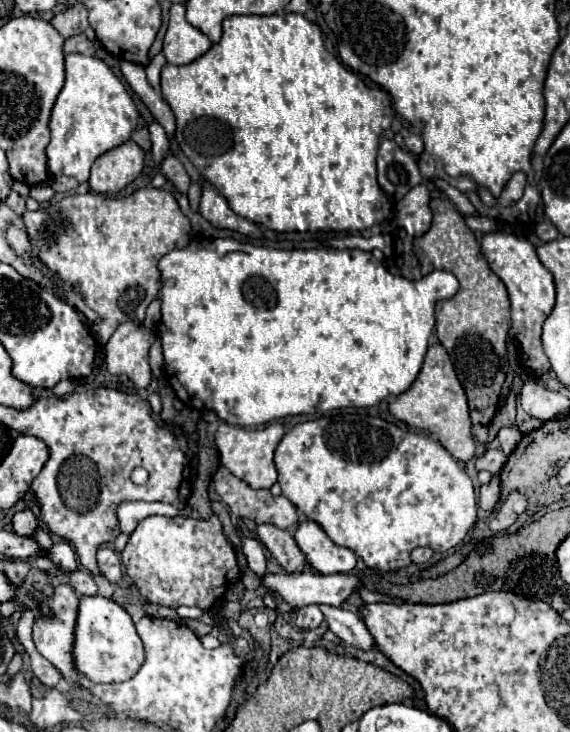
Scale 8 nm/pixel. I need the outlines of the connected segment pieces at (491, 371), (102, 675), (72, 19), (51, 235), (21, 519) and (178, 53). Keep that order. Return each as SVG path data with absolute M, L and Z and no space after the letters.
M448 198L430 202L434 220L432 228L414 240L414 254L424 270L448 270L460 280L456 296L442 300L436 310L436 336L452 358L458 380L468 396L472 424L488 426L498 410L500 390L506 378L506 336L510 328L510 300L504 282L490 270L480 252L474 232L466 226L464 216Z
M84 596L80 598L74 660L82 674L92 682L126 682L130 680L144 662L144 646L134 628L130 614L110 598Z
M76 2L72 6L68 6L64 12L56 14L50 24L64 36L64 38L70 38L74 34L80 34L88 28L88 10L82 2Z
M144 186L128 196L104 196L96 192L74 194L74 196L58 196L46 204L40 204L38 210L26 210L24 226L32 244L32 254L38 256L48 270L58 274L60 280L76 284L82 292L84 302L100 316L100 323L91 327L91 333L98 344L106 344L112 336L112 330L128 320L144 320L148 304L160 292L160 272L158 260L174 248L186 246L192 236L190 222L180 212L176 198L162 188Z
M26 508L26 510L20 510L20 512L14 514L12 524L14 524L14 532L18 536L32 536L34 528L38 526L38 518L36 518L36 514L32 510Z
M172 4L170 8L170 22L162 48L168 64L190 64L212 46L206 34L186 22L184 12L184 4Z

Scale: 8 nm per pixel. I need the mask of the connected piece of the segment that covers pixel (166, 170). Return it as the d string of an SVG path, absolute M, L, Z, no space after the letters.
M172 154L166 156L166 158L162 160L160 172L174 184L174 188L176 188L178 192L186 194L186 190L188 190L188 186L190 186L190 176L186 174L182 162L180 162L176 156L172 156Z

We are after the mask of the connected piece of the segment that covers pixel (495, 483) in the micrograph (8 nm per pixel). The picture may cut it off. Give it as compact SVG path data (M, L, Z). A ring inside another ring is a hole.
M492 474L488 484L480 486L480 494L478 494L478 506L486 512L492 512L494 506L500 500L500 476Z

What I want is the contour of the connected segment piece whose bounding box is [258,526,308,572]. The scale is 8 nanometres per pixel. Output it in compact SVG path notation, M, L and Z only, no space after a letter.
M258 526L258 540L270 550L286 572L304 572L308 558L296 546L296 540L288 530L276 530L276 526Z

